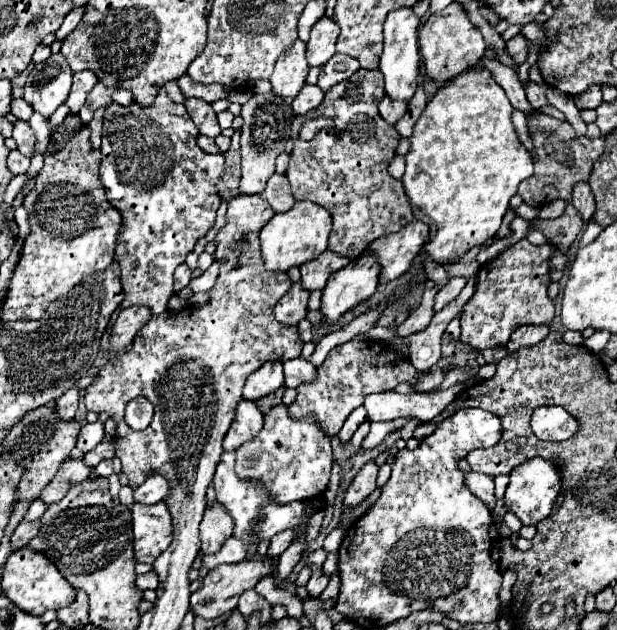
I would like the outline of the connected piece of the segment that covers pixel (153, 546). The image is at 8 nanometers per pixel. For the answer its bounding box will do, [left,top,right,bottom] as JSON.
[133,501,173,563]

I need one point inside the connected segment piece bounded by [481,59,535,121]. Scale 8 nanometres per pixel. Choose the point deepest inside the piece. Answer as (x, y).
(506, 77)

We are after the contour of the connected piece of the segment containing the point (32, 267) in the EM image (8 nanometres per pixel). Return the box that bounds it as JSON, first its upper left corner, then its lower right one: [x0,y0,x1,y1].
[3,125,121,321]

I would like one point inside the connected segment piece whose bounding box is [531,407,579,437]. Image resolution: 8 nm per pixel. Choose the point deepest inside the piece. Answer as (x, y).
(544, 415)

